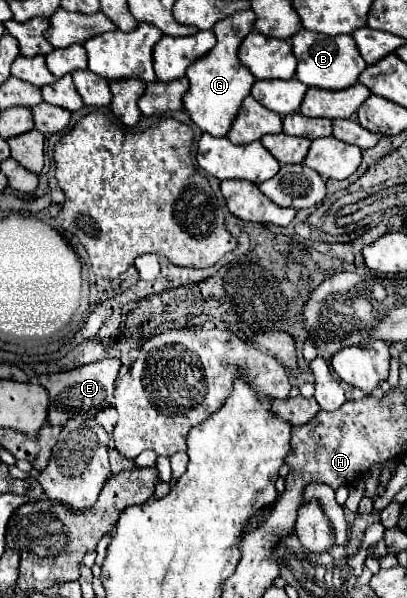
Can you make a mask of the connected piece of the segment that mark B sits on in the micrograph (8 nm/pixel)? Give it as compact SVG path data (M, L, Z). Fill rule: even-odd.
M302 29L294 39L290 39L294 55L298 57L298 69L296 69L296 79L302 81L308 87L318 87L318 89L346 89L358 83L358 75L366 69L366 61L362 59L352 35L318 35Z

